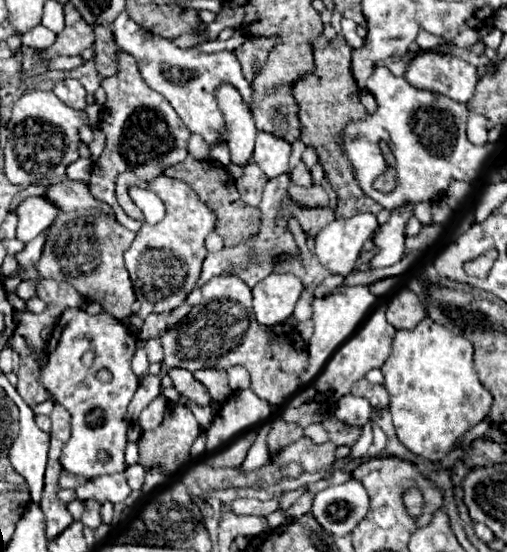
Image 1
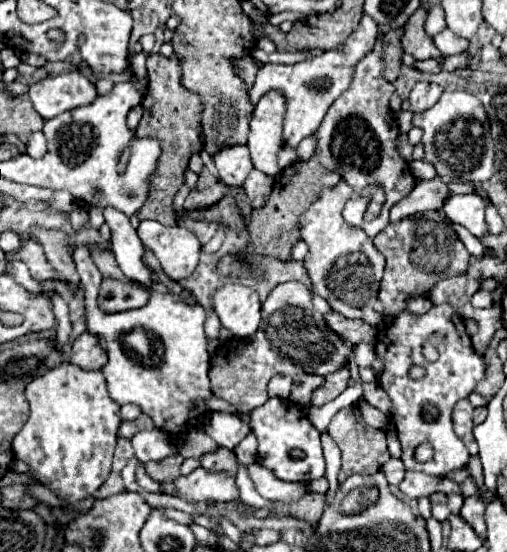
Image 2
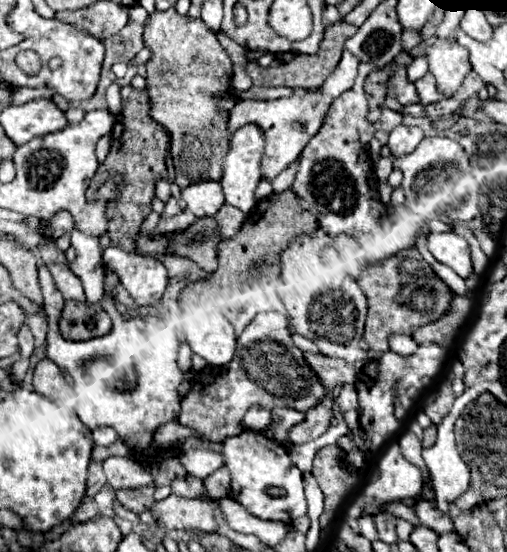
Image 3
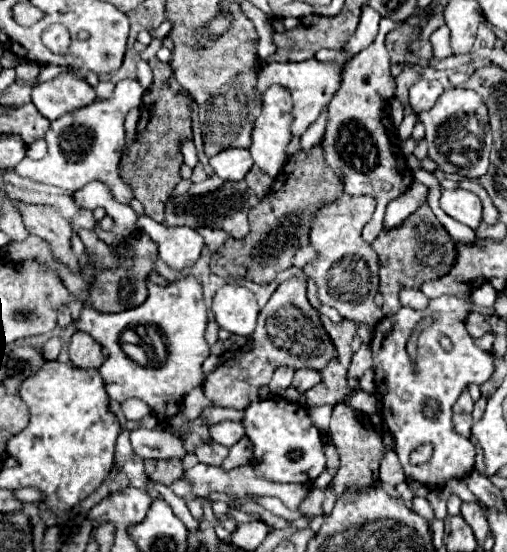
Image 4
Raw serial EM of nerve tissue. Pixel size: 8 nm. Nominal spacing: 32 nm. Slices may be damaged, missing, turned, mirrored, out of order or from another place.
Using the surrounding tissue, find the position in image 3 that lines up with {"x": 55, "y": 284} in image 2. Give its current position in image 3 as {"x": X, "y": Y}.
{"x": 18, "y": 309}

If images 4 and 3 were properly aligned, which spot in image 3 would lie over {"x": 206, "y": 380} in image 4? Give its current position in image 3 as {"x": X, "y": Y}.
{"x": 178, "y": 408}

